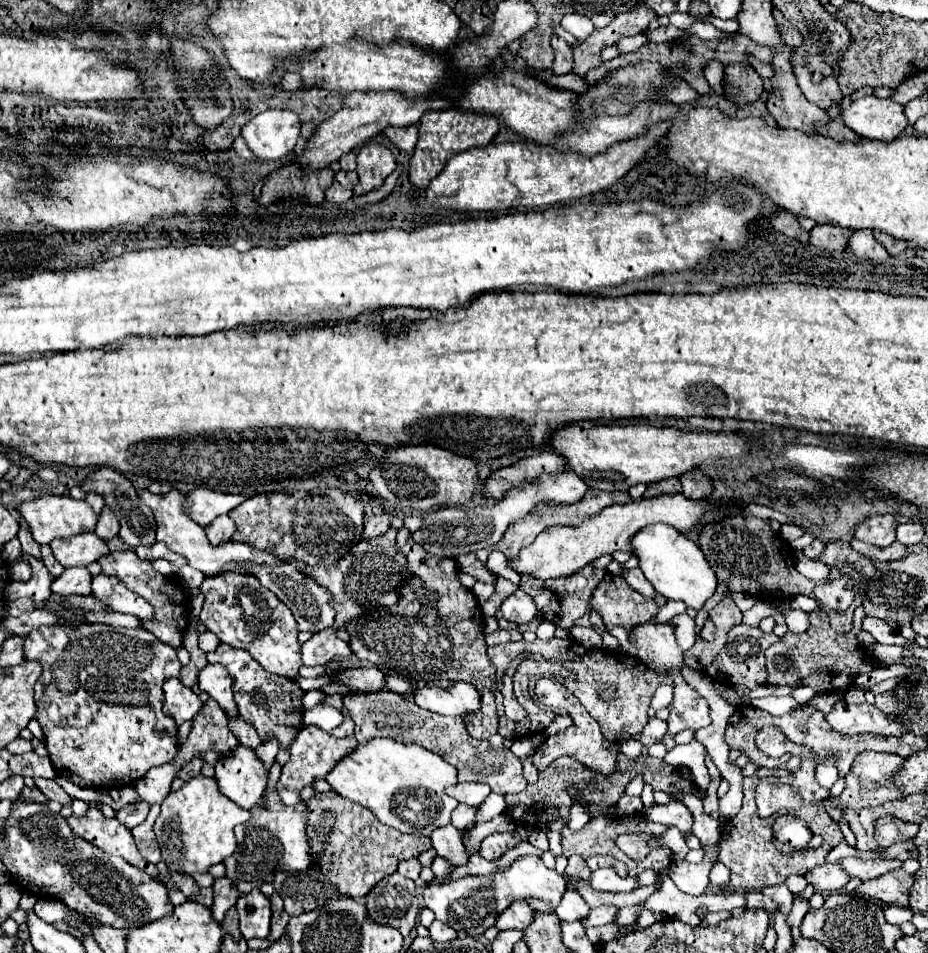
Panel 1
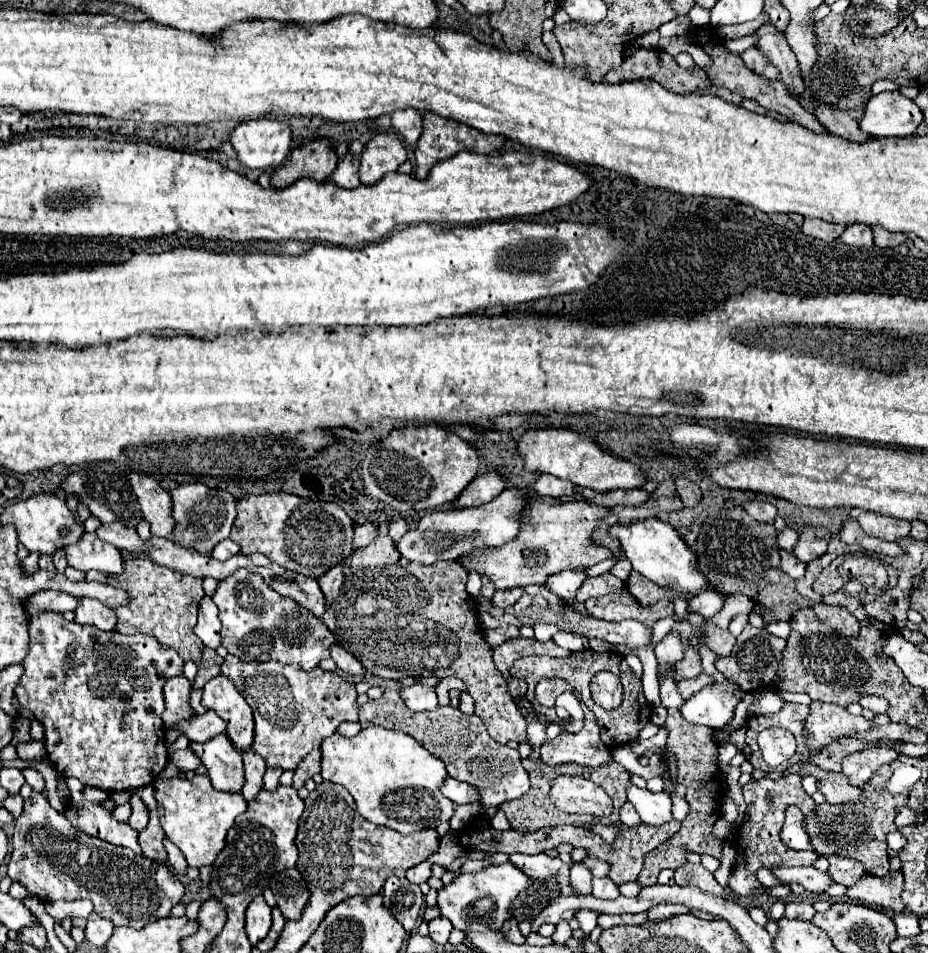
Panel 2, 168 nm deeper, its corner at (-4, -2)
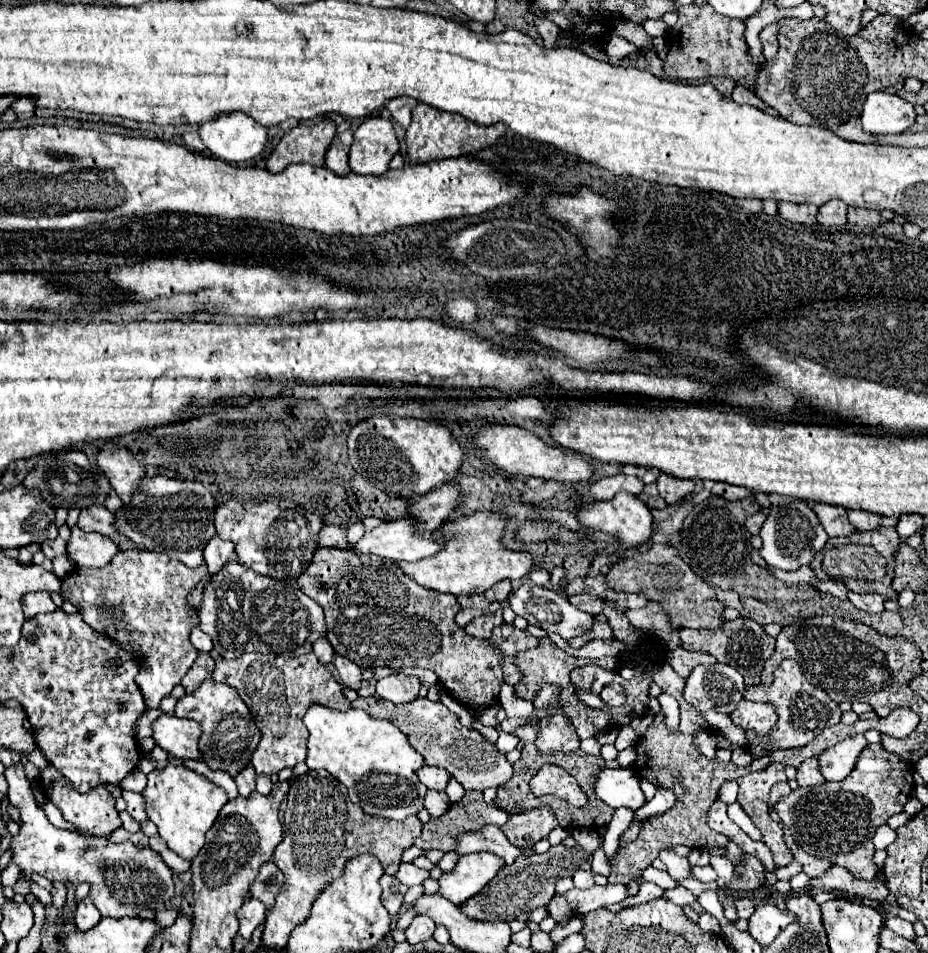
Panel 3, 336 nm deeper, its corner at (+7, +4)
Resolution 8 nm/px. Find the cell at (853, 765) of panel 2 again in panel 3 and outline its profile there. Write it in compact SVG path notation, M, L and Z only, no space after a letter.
M863 734L851 736L839 744L835 744L833 748L825 750L819 758L821 764L821 774L827 780L843 780L857 762L857 756L863 752L863 748L867 746L867 740Z

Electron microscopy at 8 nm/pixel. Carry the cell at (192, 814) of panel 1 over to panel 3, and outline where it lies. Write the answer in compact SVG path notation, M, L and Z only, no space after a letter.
M167 764L161 772L151 772L147 776L147 786L143 790L145 810L149 820L159 828L159 836L167 842L167 848L181 858L193 860L205 844L205 834L217 820L219 810L227 804L227 792L215 786L209 778L189 770L185 766Z

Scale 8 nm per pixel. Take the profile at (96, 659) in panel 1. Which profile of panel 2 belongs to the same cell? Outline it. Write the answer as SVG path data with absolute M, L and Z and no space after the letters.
M38 614L30 620L30 652L22 662L24 674L14 690L22 708L32 710L34 718L46 726L46 752L60 776L74 776L82 784L118 792L148 786L168 764L164 742L162 686L168 678L182 674L184 660L176 650L162 646L156 638L134 634L126 636L116 630L102 632L94 626L68 622L60 614Z

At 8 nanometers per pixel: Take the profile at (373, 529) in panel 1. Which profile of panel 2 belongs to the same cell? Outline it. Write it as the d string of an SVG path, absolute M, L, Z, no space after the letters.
M362 524L362 526L356 526L354 528L354 548L364 548L368 546L374 538L376 538L378 530L376 530L376 524Z

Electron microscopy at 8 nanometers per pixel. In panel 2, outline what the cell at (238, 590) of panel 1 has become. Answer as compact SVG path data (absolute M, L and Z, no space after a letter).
M244 568L218 584L214 604L220 608L222 646L242 658L242 662L276 660L280 664L298 664L302 670L312 670L322 660L330 658L330 648L336 644L334 634L322 620L292 598L272 590L260 574L252 574Z

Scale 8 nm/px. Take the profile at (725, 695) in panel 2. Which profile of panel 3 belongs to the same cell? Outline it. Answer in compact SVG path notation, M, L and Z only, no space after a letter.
M711 664L711 666L697 666L691 676L685 682L685 690L683 690L683 698L699 712L707 712L707 710L715 710L715 712L723 712L723 714L731 714L733 708L737 708L737 704L743 698L743 676L727 664Z

